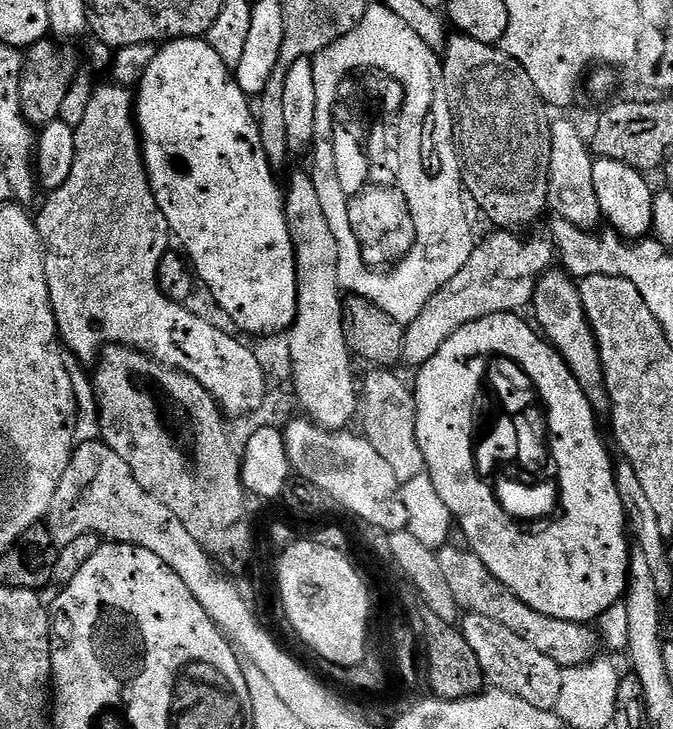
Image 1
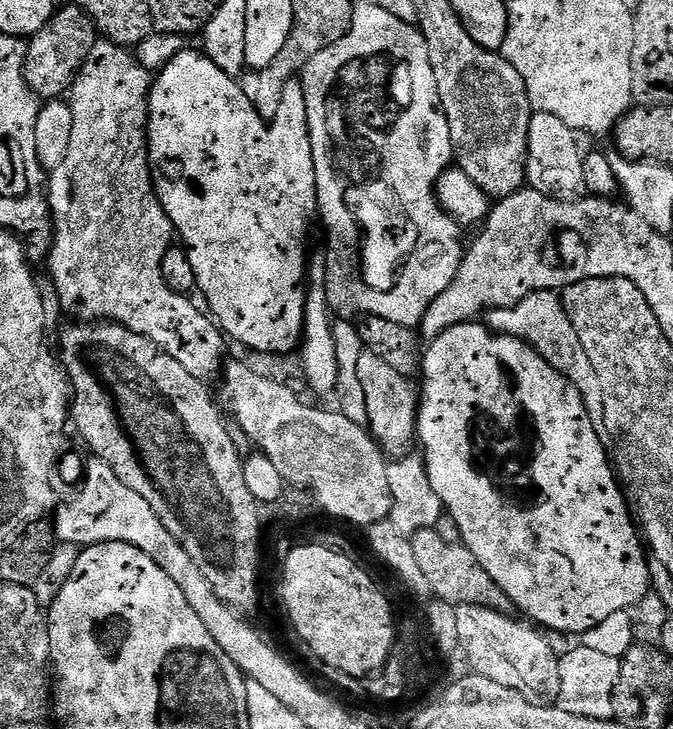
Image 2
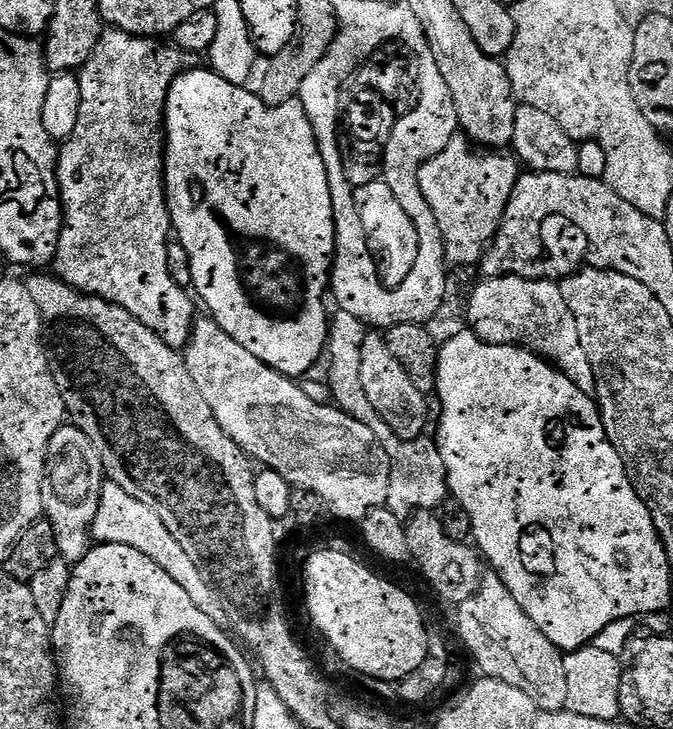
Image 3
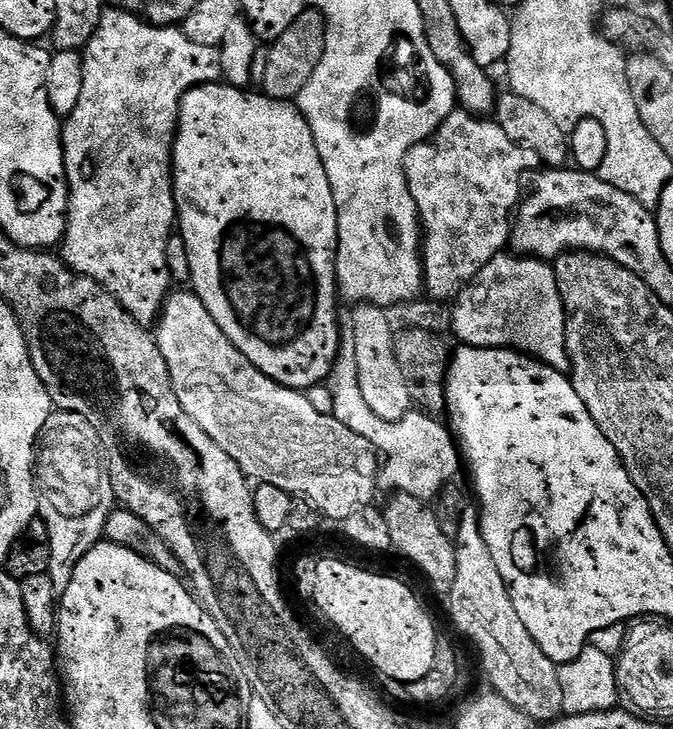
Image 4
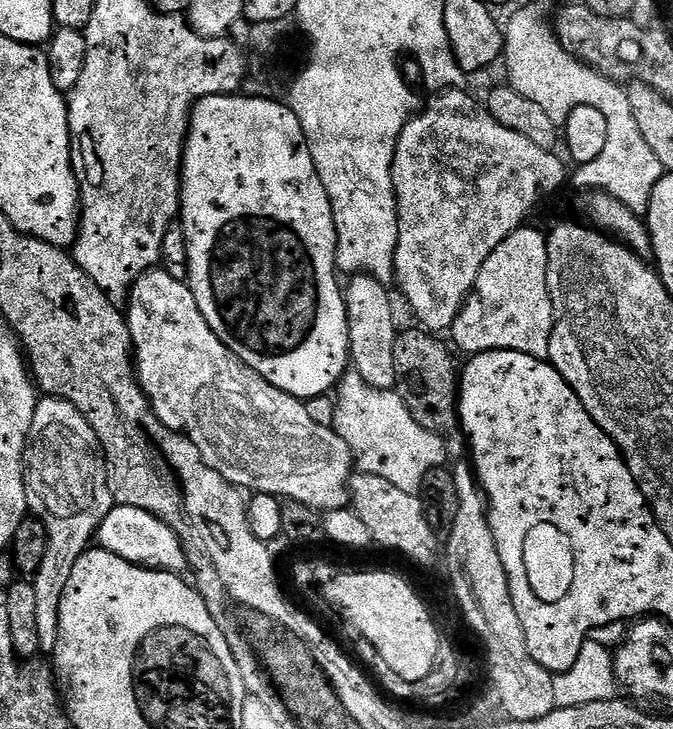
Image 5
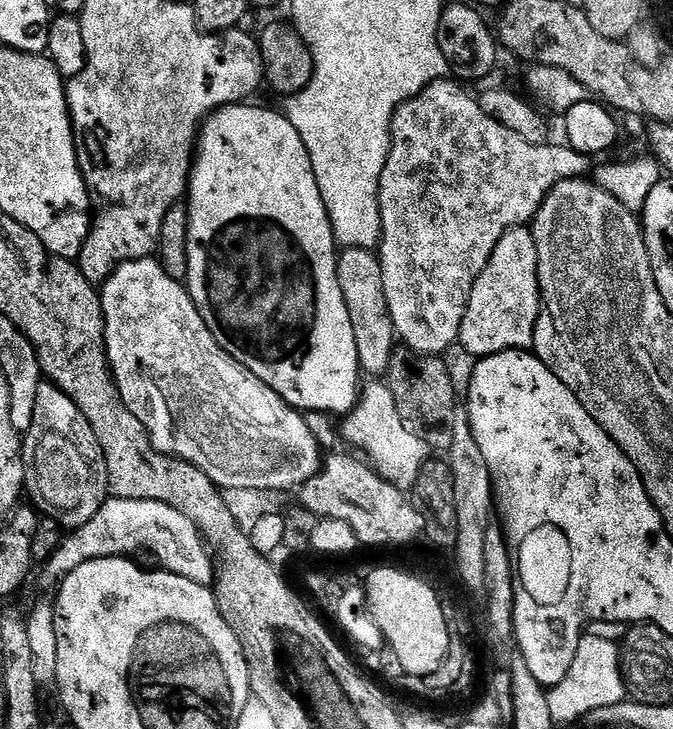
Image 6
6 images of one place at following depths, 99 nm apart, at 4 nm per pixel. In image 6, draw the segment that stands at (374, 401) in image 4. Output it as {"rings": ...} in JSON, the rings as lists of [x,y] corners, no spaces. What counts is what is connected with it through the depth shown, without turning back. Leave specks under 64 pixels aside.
{"rings":[[[345,248],[336,261],[336,273],[338,286],[342,286],[342,298],[346,298],[346,310],[350,310],[354,342],[358,342],[360,371],[368,378],[383,377],[392,361],[392,354],[398,347],[398,337],[390,318],[390,310],[386,306],[379,255],[367,248]]]}

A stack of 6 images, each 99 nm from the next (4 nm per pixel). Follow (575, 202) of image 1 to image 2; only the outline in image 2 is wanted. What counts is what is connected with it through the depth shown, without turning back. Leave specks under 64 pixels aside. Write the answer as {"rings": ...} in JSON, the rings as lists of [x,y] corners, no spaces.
{"rings":[[[533,111],[528,127],[527,187],[546,194],[552,200],[578,200],[588,192],[584,173],[585,153],[580,152],[577,133],[554,114]]]}

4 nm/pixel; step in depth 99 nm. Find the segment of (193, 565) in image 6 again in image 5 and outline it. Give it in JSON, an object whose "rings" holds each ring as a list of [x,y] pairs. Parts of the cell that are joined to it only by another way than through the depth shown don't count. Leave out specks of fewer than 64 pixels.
{"rings":[[[125,504],[113,506],[110,514],[106,514],[106,518],[100,523],[100,529],[96,531],[94,540],[104,551],[131,564],[137,564],[139,568],[151,568],[153,572],[174,572],[177,574],[189,571],[188,559],[178,534],[174,534],[174,530],[170,530],[170,526],[166,526],[166,522],[162,522],[159,516],[150,514],[146,510],[138,510],[134,506],[126,506]]]}

